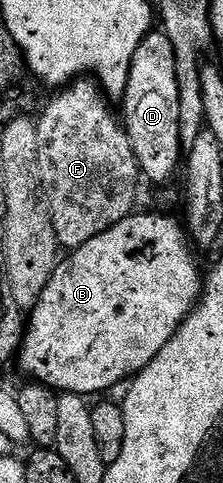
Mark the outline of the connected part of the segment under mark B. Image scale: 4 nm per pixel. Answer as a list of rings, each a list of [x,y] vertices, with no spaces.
[[[132,213],[126,219],[121,220],[117,225],[113,225],[105,233],[93,237],[93,241],[85,241],[85,245],[74,248],[68,257],[60,258],[55,267],[53,277],[49,277],[49,285],[45,285],[45,293],[37,301],[37,305],[31,308],[29,318],[25,323],[23,332],[23,345],[17,352],[17,363],[23,366],[23,371],[34,382],[43,383],[46,387],[52,387],[57,393],[69,395],[82,395],[92,397],[99,395],[102,391],[107,391],[110,387],[115,387],[118,383],[126,384],[128,380],[146,369],[150,363],[169,345],[169,341],[179,332],[179,326],[186,321],[195,310],[195,304],[199,302],[199,297],[203,293],[205,286],[204,276],[199,276],[199,263],[195,260],[196,252],[193,244],[185,230],[184,224],[175,219],[170,219],[167,215],[139,215]]]

